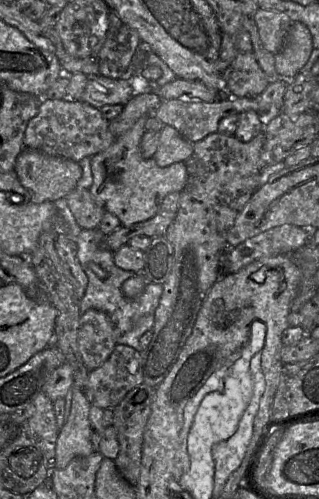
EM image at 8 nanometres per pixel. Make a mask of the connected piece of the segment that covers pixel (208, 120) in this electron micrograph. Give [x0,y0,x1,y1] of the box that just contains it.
[153,96,259,143]

